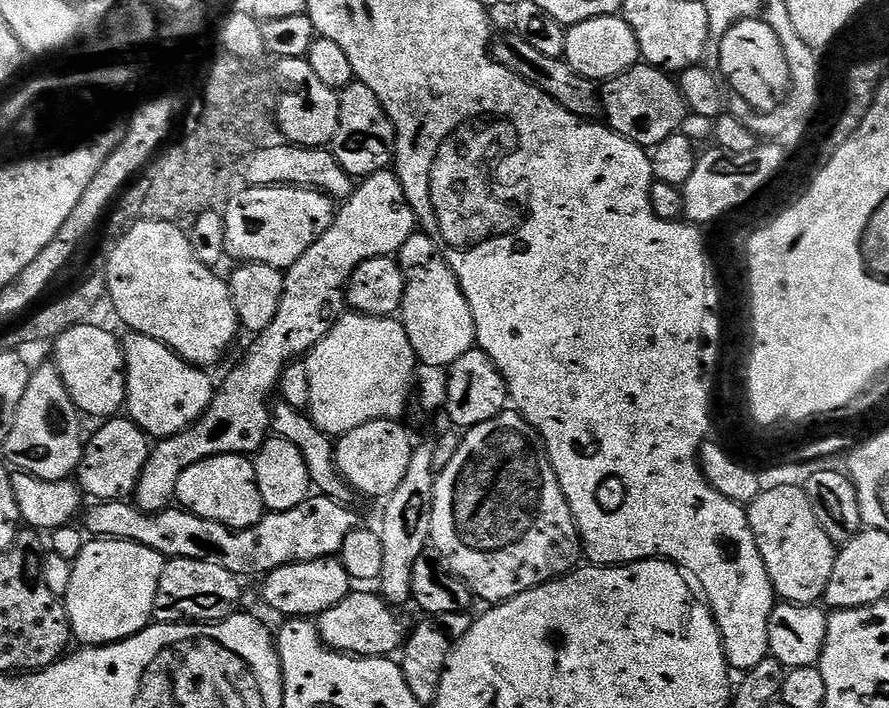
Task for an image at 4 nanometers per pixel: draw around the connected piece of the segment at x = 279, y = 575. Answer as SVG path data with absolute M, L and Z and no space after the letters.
M338 558L287 564L278 570L269 572L267 576L263 577L262 584L264 584L265 602L274 611L281 612L281 617L284 618L319 618L326 610L330 610L330 606L338 606L338 602L342 602L342 598L346 598L354 588L354 581L348 577Z

